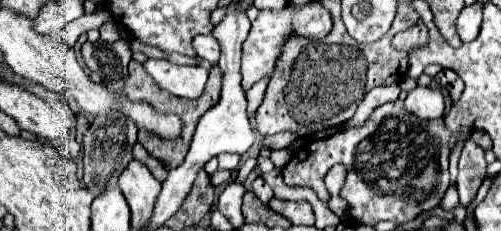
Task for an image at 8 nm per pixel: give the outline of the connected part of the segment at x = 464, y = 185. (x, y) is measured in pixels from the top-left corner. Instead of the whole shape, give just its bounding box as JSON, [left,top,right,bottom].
[457,140,485,206]

